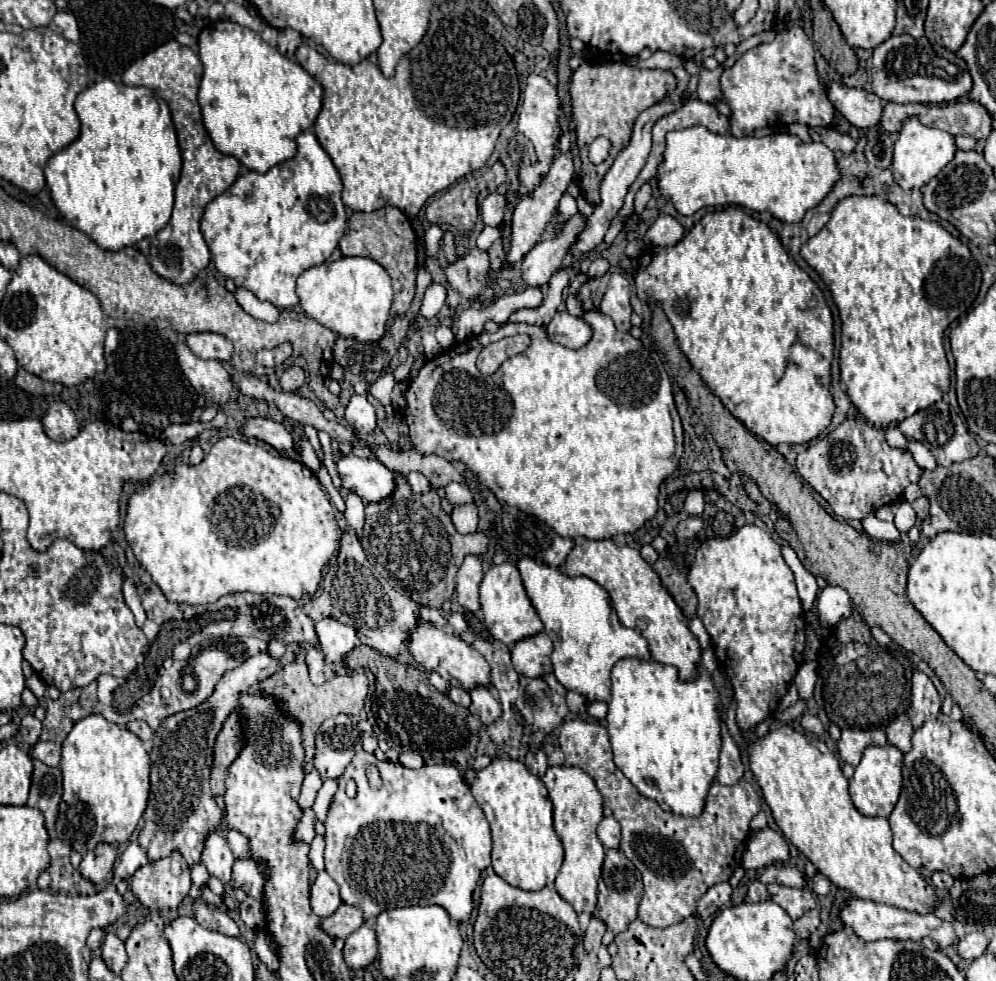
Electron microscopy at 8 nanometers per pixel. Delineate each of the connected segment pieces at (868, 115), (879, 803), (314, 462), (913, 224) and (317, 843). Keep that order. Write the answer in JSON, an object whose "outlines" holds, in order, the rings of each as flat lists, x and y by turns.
{"outlines":[[[830,83,828,99,858,129,870,129,880,123,884,105,880,97,870,91,844,87,842,83]],[[894,745,886,747,866,747,862,753,862,761,850,779,850,797,856,809,868,817,888,817,898,801,902,789,902,751]],[[290,419,289,422,293,428,293,432,300,439,299,445,301,448,300,455,301,455,302,463,306,465,306,467,308,467,311,471,317,473,320,467,320,461,316,456,312,445,305,437,303,430,298,425,298,422,294,421,293,419]],[[844,197,842,201,838,201,838,205,832,211,830,221,824,225,824,229,820,233,816,233,814,237,810,237,800,251,802,259,820,275,820,279,828,285,828,289,832,291,834,303,840,311,840,319,842,319,842,347,840,347,840,379,846,385,846,393,850,397,850,401,856,405,856,409,876,427,886,429,890,423,900,423,902,419,914,415,920,409,930,407,932,403,940,401,942,395,948,391,950,387,950,367,946,361,946,353,944,353,944,331,946,327,956,321,960,315,964,315,966,311,970,311,978,289,980,289,980,267,974,261,970,249,960,243,956,237,952,237,940,223,934,221,924,221,920,217,904,217,898,213,898,209,880,199,880,197]],[[316,835,314,841,310,843,310,865,316,869,316,871,322,871,324,869,324,837]]]}

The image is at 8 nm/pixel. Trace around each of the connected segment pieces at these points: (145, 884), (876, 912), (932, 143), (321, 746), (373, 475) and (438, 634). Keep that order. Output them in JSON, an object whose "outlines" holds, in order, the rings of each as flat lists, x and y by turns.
{"outlines":[[[174,851,170,857,142,865,130,883,136,899,150,911,174,911,190,891,190,869,182,855]],[[848,899,846,905,840,909,840,919,844,925,852,927,854,933,858,937,862,937,864,941,876,941,876,939,912,939,912,941,918,941,922,937,930,937,940,947,948,947,948,945,954,945,958,941,958,937,954,933,954,925,950,921,936,917,934,913,928,913,928,915,910,913,910,911,898,909,898,907,868,901,868,899]],[[912,117,904,123,904,127,894,143,894,159,892,159,894,179,902,189,920,189,932,177,936,177,944,165,948,165,952,161,954,153,956,153,956,145,954,145,954,137,950,133,934,129,934,127,926,127,918,119]],[[348,715,326,719,316,733,314,767,322,779,338,779,352,757,362,751,362,739]],[[344,455,336,461,336,465,342,477,342,485,358,493,364,503,380,503,396,489,394,473,378,459]],[[418,621,416,629,412,629,412,637,408,643,410,653,414,655,414,659,428,671,438,671,438,675,442,675,442,679,446,679,450,685,462,687,466,691,472,691,474,687,492,687,490,683,490,665,486,663,486,659,468,643,464,643,460,637,444,633,442,629,436,629,432,623,426,621]]]}

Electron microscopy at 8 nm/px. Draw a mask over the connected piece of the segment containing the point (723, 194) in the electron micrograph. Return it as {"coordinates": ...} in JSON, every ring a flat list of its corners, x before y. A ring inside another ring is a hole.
{"coordinates":[[688,127,666,135,666,151,658,165,658,191,672,201,680,215,694,215,702,207,742,205,752,211,768,211,780,221,798,223,810,207,816,207,838,181,838,165,834,153,824,143,802,143,796,135,776,133,766,137,732,137,716,135,706,127]]}

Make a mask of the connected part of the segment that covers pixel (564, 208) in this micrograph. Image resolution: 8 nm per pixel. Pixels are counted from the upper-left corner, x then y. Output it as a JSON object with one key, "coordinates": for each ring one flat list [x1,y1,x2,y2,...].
{"coordinates":[[564,193,564,197,560,199,560,205,558,205,558,213,562,217,562,221,568,221,570,217,574,217,578,213,578,207,576,207,576,199,570,195,570,193]]}

